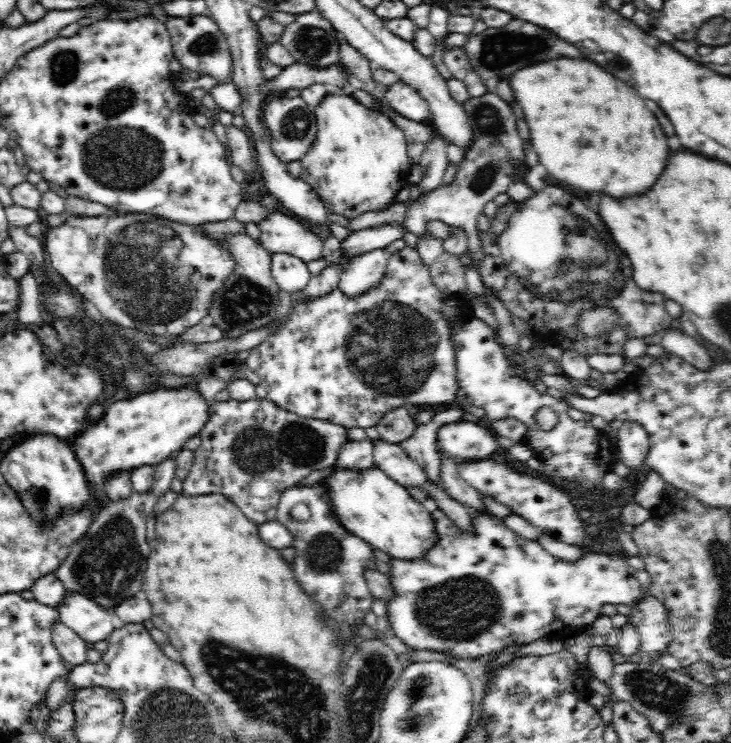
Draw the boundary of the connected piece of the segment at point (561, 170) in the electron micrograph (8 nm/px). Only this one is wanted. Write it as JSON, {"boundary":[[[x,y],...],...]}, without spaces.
{"boundary":[[[552,58],[528,68],[520,68],[510,76],[514,100],[524,110],[524,122],[530,128],[530,144],[548,174],[586,192],[606,192],[610,196],[638,194],[648,190],[664,168],[668,140],[658,120],[646,108],[638,92],[624,80],[604,72],[598,64],[580,58]]]}

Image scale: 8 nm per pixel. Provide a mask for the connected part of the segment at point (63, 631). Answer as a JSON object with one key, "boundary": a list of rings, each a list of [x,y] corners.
{"boundary":[[[60,620],[54,624],[54,630],[52,630],[52,640],[62,656],[62,660],[76,668],[80,664],[86,662],[86,654],[90,650],[88,642],[84,638],[80,638],[72,628],[68,628],[66,624],[62,624]]]}

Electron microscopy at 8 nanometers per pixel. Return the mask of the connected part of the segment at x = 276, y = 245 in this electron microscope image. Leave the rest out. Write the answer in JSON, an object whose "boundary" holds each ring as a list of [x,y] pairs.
{"boundary":[[[276,212],[260,220],[256,226],[260,232],[258,242],[268,252],[292,254],[306,264],[320,260],[324,242],[310,230],[306,230],[306,224],[302,224],[300,220],[288,218],[284,212]]]}

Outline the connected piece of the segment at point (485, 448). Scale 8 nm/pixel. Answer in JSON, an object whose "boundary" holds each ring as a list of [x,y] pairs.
{"boundary":[[[462,420],[442,424],[436,432],[438,446],[458,462],[492,460],[498,454],[498,436],[484,422]]]}

